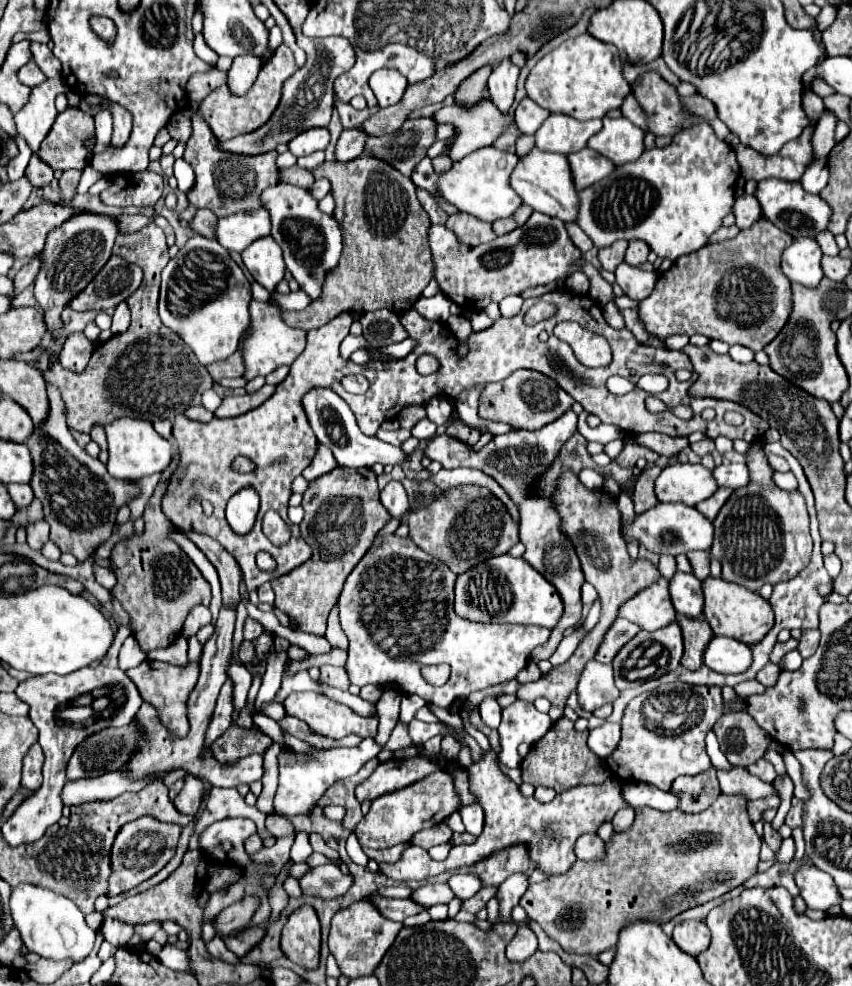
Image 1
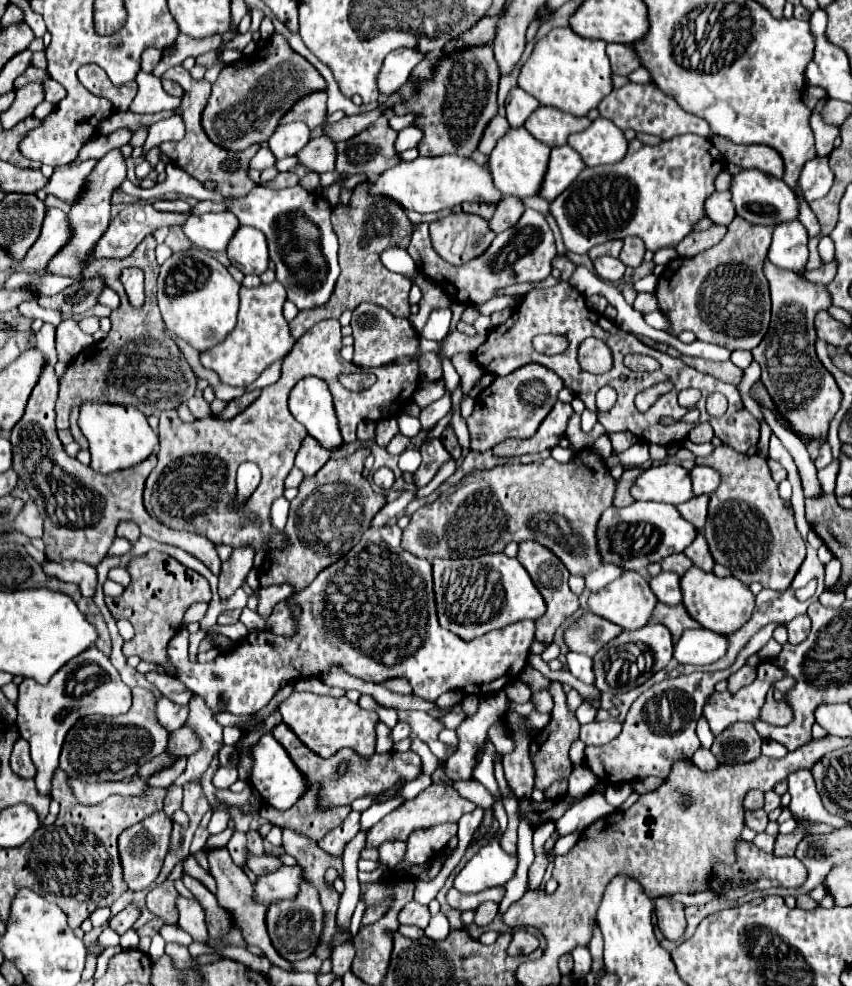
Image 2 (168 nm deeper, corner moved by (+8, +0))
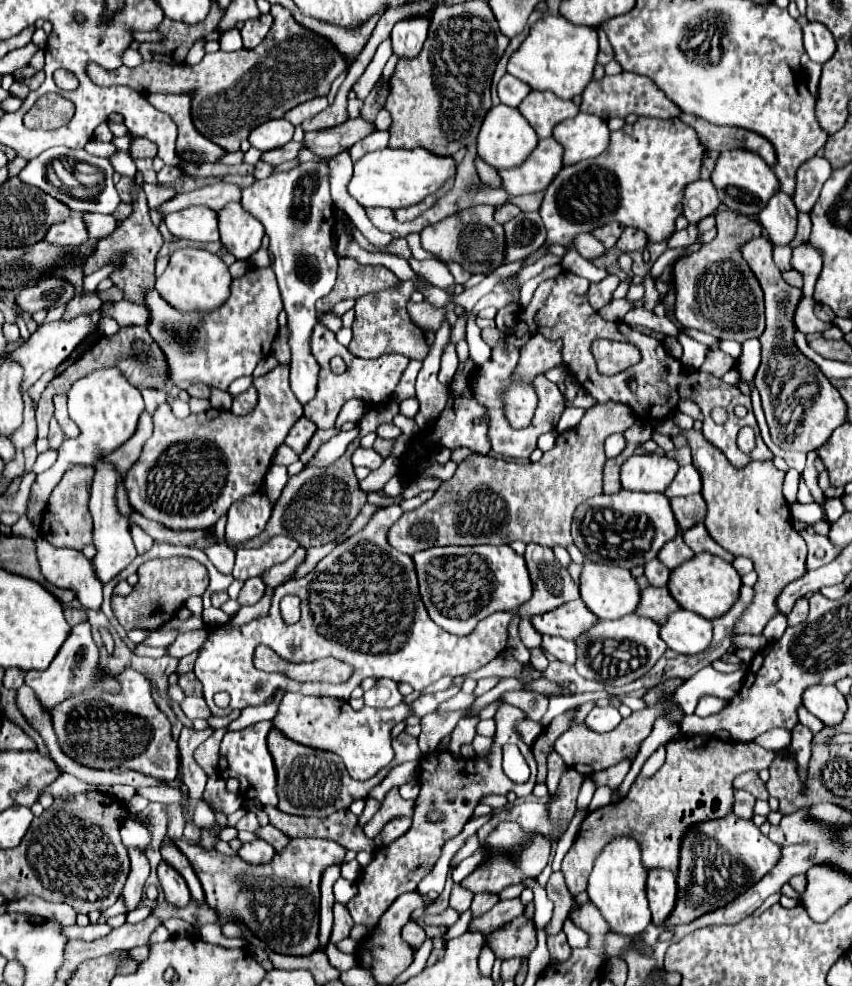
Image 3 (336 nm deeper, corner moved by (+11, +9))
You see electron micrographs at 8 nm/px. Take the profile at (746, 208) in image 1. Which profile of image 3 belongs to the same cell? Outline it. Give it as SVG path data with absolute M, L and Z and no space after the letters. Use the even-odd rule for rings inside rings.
M698 179L686 187L684 217L690 223L698 223L700 219L712 215L720 205L722 201L718 199L718 191L714 189L714 183Z

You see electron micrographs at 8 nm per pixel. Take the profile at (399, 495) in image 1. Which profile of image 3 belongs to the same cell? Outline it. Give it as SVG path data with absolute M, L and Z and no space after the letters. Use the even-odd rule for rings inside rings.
M356 449L356 453L352 455L352 463L358 467L358 465L364 465L364 467L368 467L368 469L378 469L382 463L384 463L384 459L374 451L374 449Z

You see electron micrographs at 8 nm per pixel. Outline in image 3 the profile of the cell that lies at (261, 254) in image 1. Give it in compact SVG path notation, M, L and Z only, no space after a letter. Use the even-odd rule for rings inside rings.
M230 203L218 211L222 245L240 261L246 261L260 249L264 237L264 225L246 213L242 205Z

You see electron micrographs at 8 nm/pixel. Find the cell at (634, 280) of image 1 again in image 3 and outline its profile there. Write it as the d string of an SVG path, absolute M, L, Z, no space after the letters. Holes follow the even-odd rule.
M590 233L578 235L578 237L574 239L574 247L576 247L578 253L580 253L584 259L588 259L588 261L594 261L594 259L598 259L598 257L602 257L602 255L606 253L606 247L604 247L596 237L592 237Z

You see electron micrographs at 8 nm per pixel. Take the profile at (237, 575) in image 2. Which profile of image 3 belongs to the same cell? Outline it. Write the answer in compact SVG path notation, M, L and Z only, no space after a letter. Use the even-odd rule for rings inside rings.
M264 493L254 497L244 497L236 501L228 511L226 523L226 545L236 551L238 545L246 543L252 537L258 537L270 519L270 503Z

